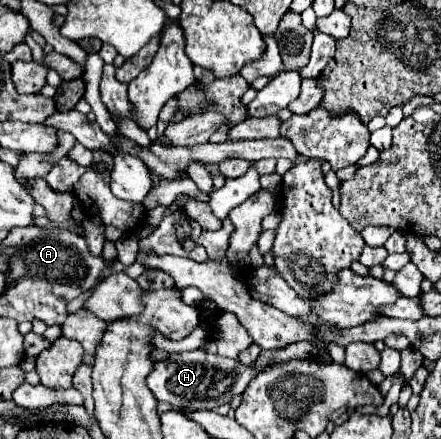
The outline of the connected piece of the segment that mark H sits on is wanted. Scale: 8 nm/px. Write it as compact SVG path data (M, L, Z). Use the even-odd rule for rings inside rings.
M193 350L187 354L171 354L167 362L155 362L153 372L147 376L147 386L159 402L165 402L169 408L179 412L215 410L221 404L229 404L233 396L241 394L259 372L261 368L257 366L245 366L239 360Z

